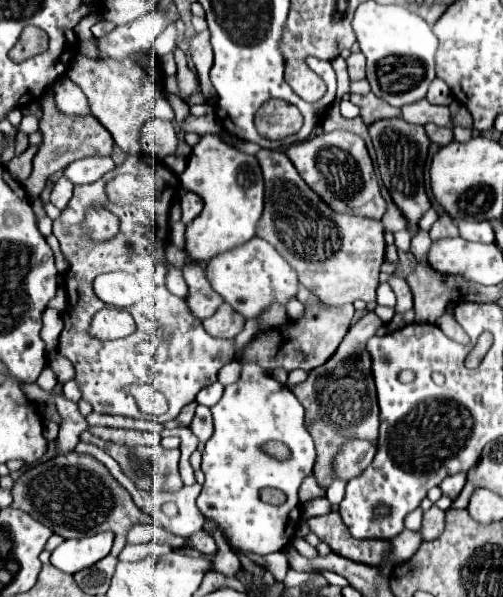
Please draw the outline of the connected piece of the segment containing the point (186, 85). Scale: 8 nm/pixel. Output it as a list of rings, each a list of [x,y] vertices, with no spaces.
[[[179,47],[173,51],[173,55],[175,55],[175,63],[177,63],[179,89],[183,93],[187,93],[187,95],[193,95],[195,89],[197,89],[197,79],[193,75],[193,71],[189,71],[189,67],[187,67],[187,57],[185,57],[185,53]]]

